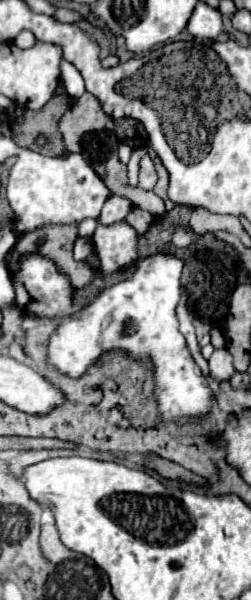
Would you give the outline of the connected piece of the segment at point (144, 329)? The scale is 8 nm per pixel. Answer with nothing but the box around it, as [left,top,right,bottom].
[49,254,213,420]

